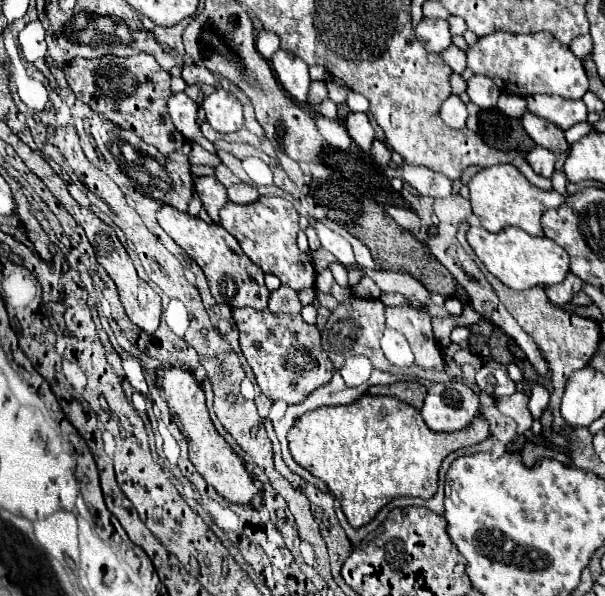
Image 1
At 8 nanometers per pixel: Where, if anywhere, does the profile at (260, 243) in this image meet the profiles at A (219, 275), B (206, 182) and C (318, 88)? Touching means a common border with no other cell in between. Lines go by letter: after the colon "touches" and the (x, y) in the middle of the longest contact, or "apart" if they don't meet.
A: touches (241, 247)
B: touches (219, 211)
C: apart

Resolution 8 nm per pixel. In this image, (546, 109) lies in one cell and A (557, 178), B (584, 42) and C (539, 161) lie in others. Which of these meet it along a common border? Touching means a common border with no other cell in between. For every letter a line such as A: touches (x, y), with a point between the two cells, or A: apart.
A: apart
B: apart
C: apart

